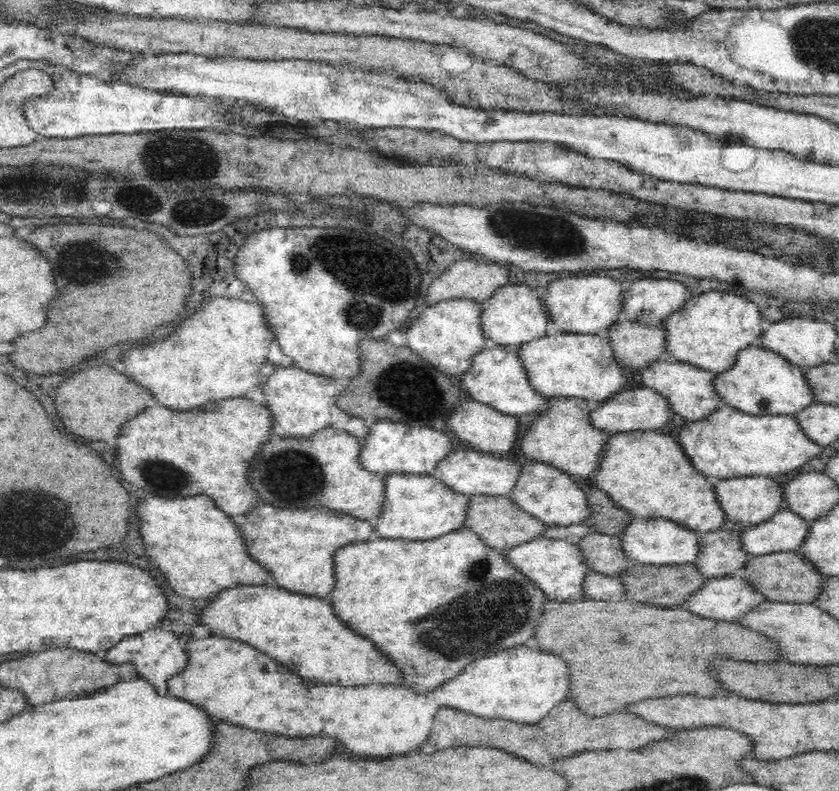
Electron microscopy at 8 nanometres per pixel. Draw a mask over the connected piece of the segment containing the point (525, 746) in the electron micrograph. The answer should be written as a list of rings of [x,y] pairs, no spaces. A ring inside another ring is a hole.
[[[568,699],[558,704],[550,714],[536,724],[524,724],[506,719],[489,719],[459,711],[454,707],[442,707],[436,712],[430,742],[438,750],[450,746],[486,746],[516,754],[532,764],[552,764],[558,758],[572,756],[586,750],[616,750],[616,748],[642,748],[656,740],[656,724],[642,720],[628,712],[612,712],[604,718],[588,718]]]

